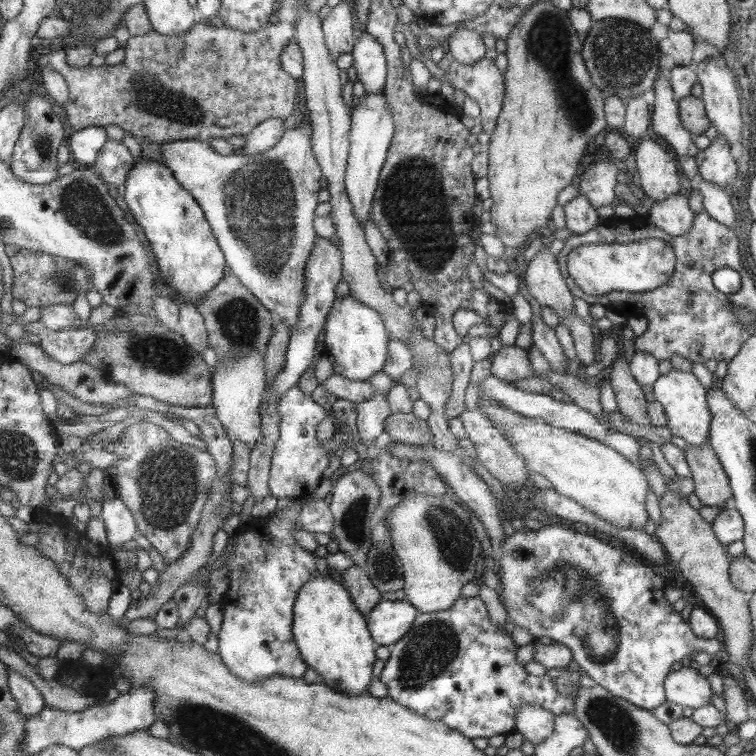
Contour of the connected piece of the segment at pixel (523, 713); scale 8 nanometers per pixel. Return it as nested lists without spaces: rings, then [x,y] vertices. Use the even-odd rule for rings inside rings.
[[[520,705],[516,732],[534,746],[546,742],[555,728],[555,715],[540,705]]]

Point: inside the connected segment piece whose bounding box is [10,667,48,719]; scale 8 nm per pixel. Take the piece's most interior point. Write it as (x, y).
(32, 701)

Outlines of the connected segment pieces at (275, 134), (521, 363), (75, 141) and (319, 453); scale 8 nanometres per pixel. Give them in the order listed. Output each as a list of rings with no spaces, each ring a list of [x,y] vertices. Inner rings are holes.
[[[273,118],[260,123],[247,137],[244,153],[258,154],[276,146],[287,129],[285,119]]]
[[[514,344],[511,347],[503,346],[498,352],[494,352],[491,376],[516,386],[516,380],[518,382],[534,375],[526,352],[522,348],[516,348]]]
[[[92,126],[75,131],[69,140],[77,166],[93,167],[110,138],[106,127]]]
[[[299,384],[290,388],[279,400],[279,437],[274,445],[269,474],[269,489],[277,499],[309,499],[322,480],[322,472],[328,466],[327,451],[316,440],[316,426],[326,418],[326,410],[316,404],[311,395],[304,394]]]

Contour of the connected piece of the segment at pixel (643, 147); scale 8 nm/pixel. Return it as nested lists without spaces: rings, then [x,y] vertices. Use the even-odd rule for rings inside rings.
[[[645,134],[635,142],[636,169],[640,176],[641,189],[655,202],[664,202],[675,194],[680,194],[680,174],[678,164],[672,154],[668,154],[654,140]]]

